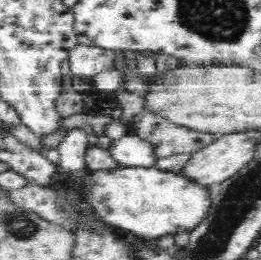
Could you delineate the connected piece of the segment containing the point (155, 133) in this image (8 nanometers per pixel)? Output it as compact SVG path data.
M147 107L134 113L127 125L131 133L152 145L157 158L182 154L191 156L220 138L219 134L210 131L198 131L186 124L174 123Z

